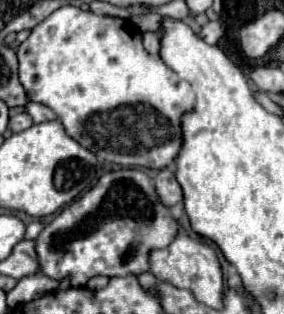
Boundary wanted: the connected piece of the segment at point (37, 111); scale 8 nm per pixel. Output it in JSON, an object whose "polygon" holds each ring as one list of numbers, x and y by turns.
{"polygon":[[29,101,29,103,25,105,25,111,33,117,35,123,43,123,43,121,57,119,57,115,55,115,49,107,45,107,45,105,41,105,41,103,35,103,35,101]]}

